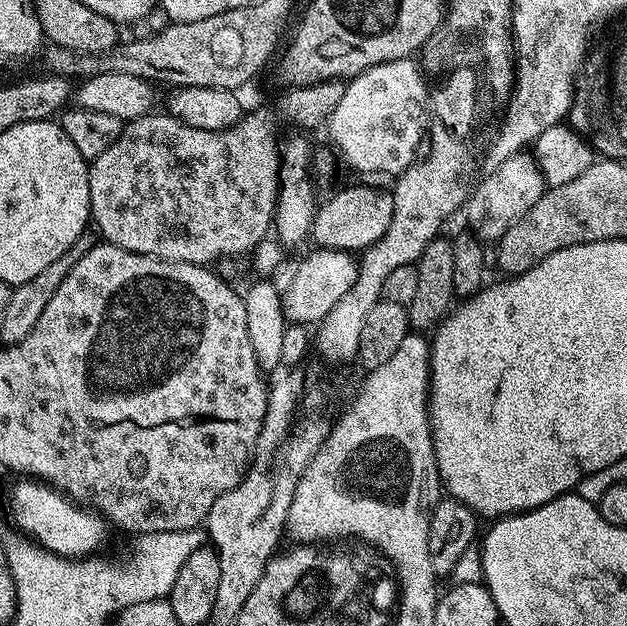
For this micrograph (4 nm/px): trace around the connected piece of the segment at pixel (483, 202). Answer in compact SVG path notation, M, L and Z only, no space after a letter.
M532 154L512 155L507 157L507 161L496 164L492 170L477 188L472 188L463 208L463 216L469 222L468 230L485 245L496 244L503 233L507 233L507 229L511 229L511 225L515 225L515 221L519 221L519 217L523 217L547 190L545 179Z

